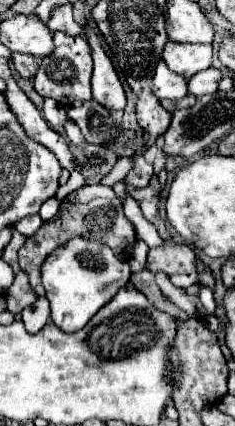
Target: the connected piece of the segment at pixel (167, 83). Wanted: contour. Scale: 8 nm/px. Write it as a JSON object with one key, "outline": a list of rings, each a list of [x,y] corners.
{"outline":[[[160,62],[156,66],[152,92],[160,100],[164,100],[164,98],[168,98],[168,100],[180,100],[180,98],[184,98],[188,94],[188,82],[180,74],[168,70],[168,66],[164,62]]]}

